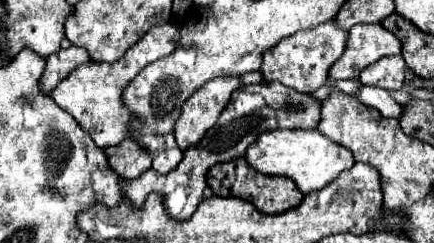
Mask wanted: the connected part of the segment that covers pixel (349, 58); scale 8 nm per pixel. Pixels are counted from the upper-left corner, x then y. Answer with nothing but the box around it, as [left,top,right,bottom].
[330,24,402,78]

